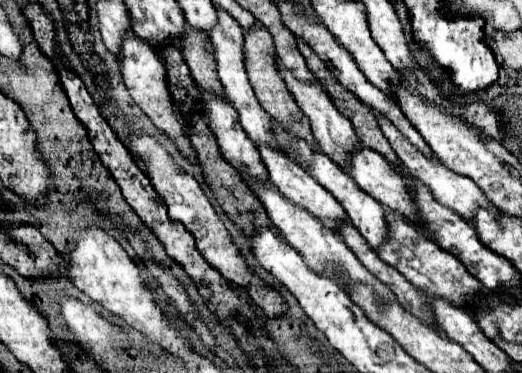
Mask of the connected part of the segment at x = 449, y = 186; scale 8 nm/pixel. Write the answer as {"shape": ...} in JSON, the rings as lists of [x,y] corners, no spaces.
{"shape":[[[374,111],[374,117],[376,117],[376,121],[378,121],[378,125],[380,125],[382,133],[384,133],[384,137],[390,141],[394,153],[398,155],[398,159],[404,163],[404,167],[410,171],[410,175],[414,175],[416,179],[420,179],[420,181],[432,191],[432,195],[436,197],[436,201],[440,201],[444,207],[456,211],[456,213],[462,215],[464,219],[472,219],[474,209],[480,207],[480,205],[482,205],[482,207],[494,207],[494,205],[484,197],[484,193],[476,187],[476,183],[474,183],[472,179],[468,179],[468,177],[464,177],[464,175],[458,175],[458,173],[454,173],[452,169],[444,167],[444,163],[440,163],[440,159],[436,159],[436,157],[426,157],[424,153],[420,153],[408,139],[404,139],[404,135],[402,135],[396,127],[392,127],[390,119],[386,119],[386,117],[380,115],[378,111]]]}

